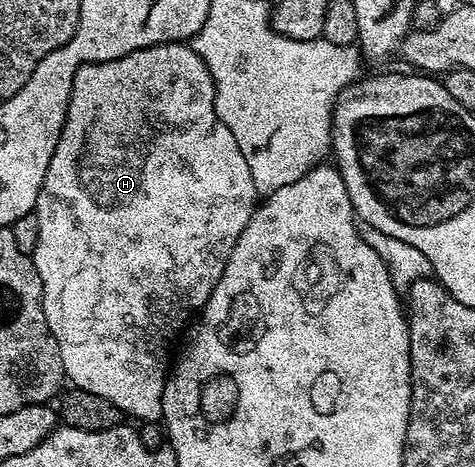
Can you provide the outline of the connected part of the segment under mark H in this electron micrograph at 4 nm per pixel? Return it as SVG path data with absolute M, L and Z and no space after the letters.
M192 44L152 45L131 51L114 61L81 65L71 87L63 131L59 135L55 155L51 155L37 200L35 212L39 219L39 243L31 255L43 283L45 322L57 336L66 378L76 388L91 391L91 395L100 395L102 399L107 399L107 403L115 403L122 414L129 416L130 413L141 421L149 421L145 423L160 422L161 396L171 372L169 348L177 332L184 327L185 320L204 309L207 299L211 299L211 291L215 291L215 283L219 283L219 275L223 275L223 267L227 267L227 259L258 204L259 194L255 179L251 179L251 167L247 167L247 159L243 159L243 151L239 151L235 135L231 135L231 131L227 131L224 123L217 118L213 106L213 77Z

